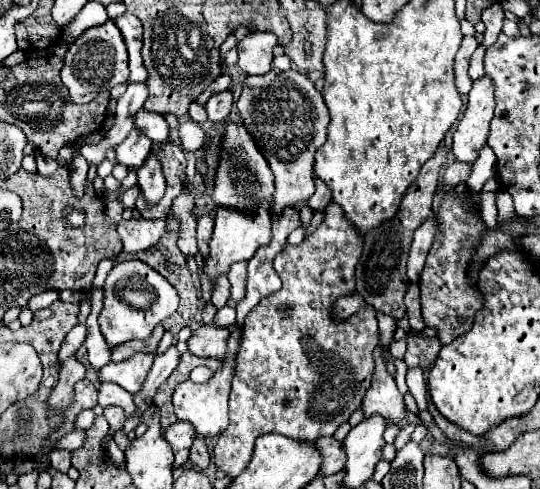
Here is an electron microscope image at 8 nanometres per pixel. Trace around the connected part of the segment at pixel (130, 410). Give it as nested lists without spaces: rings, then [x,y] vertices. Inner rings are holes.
[[[101,383],[99,387],[99,397],[97,403],[101,407],[109,407],[109,405],[117,405],[121,409],[125,409],[125,419],[131,419],[137,413],[137,407],[133,403],[133,395],[127,393],[125,389],[121,389],[115,383]]]

